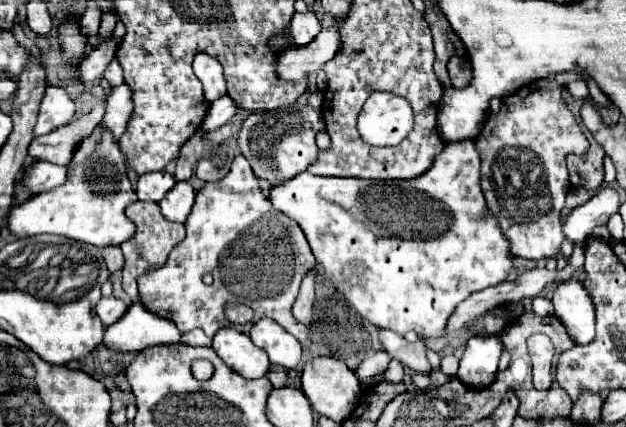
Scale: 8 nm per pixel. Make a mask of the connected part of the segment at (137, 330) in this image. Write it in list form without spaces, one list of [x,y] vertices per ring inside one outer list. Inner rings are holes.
[[[131,303],[123,319],[105,329],[105,347],[115,353],[137,353],[153,345],[179,343],[181,331],[169,319],[151,315],[141,303]]]

